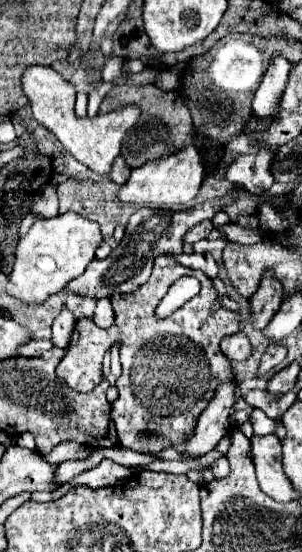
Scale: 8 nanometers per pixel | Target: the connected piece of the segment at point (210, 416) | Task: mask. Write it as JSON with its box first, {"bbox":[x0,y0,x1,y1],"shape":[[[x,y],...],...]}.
{"bbox":[186,381,238,455],"shape":[[[232,381],[222,383],[216,389],[214,399],[210,401],[210,407],[206,407],[202,411],[202,417],[198,417],[198,425],[196,425],[196,435],[190,439],[186,453],[188,455],[204,455],[208,451],[212,451],[216,447],[216,443],[228,433],[230,423],[230,409],[236,401],[234,393],[236,393],[238,385]]]}

